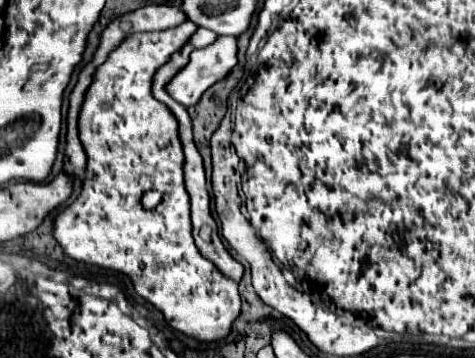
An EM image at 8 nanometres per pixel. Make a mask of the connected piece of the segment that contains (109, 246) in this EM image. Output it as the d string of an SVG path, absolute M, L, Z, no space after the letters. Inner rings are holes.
M188 20L174 26L174 28L168 28L168 30L160 30L160 32L140 32L140 34L128 34L126 40L122 40L110 54L108 54L108 60L98 66L92 76L92 84L88 86L86 94L84 94L84 102L82 102L82 110L78 114L78 132L80 132L80 142L86 150L86 172L84 172L84 178L82 178L82 192L80 196L68 204L62 212L58 212L58 216L54 218L54 228L52 228L52 236L54 240L62 246L62 252L74 260L74 262L84 262L84 264L92 264L92 266L98 266L98 268L106 268L106 270L114 270L114 272L122 272L126 274L132 284L134 284L134 290L140 298L144 298L146 302L154 304L162 314L164 314L164 320L178 332L190 336L190 338L196 338L198 342L216 342L216 340L222 340L230 334L232 330L232 322L240 316L240 310L242 310L242 302L240 302L240 294L238 294L238 284L226 276L222 276L222 272L218 274L218 268L214 268L214 264L210 260L206 260L204 256L200 256L196 244L194 244L194 238L192 238L192 224L190 224L190 196L184 188L184 180L182 180L182 144L178 140L178 122L174 122L174 116L172 112L158 104L158 100L154 100L154 96L150 96L150 78L154 76L156 68L160 68L162 64L166 64L166 60L170 60L170 54L178 52L186 40L196 32L196 24L190 24ZM146 190L158 190L162 192L162 202L154 208L154 210L144 210L142 204L140 204L140 198Z

